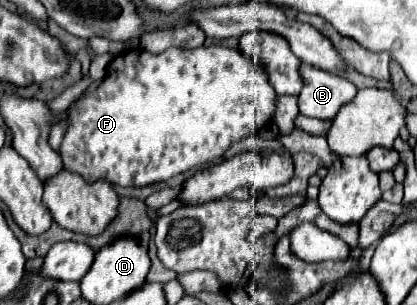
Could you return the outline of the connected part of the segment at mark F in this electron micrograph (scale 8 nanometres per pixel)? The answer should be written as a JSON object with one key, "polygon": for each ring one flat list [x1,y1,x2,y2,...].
{"polygon":[[200,46,194,50,168,48,162,54,130,50,112,58,104,80,96,90,82,94,66,110,66,132,58,148,64,168,80,174,86,182,106,180,110,184,150,186,166,182,200,164,220,158,236,140,256,134,274,116,272,86,266,72,248,56,224,46]]}

